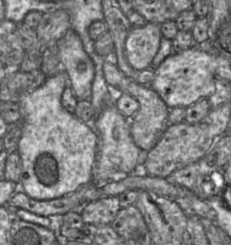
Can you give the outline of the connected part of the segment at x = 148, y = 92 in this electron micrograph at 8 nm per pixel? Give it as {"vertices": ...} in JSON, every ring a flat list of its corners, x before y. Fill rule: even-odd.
{"vertices":[[104,60,103,73,108,85,130,94,139,102,139,110,130,119,131,134,135,144,149,152,170,125,170,108,151,86,141,85,127,77,117,65]]}

